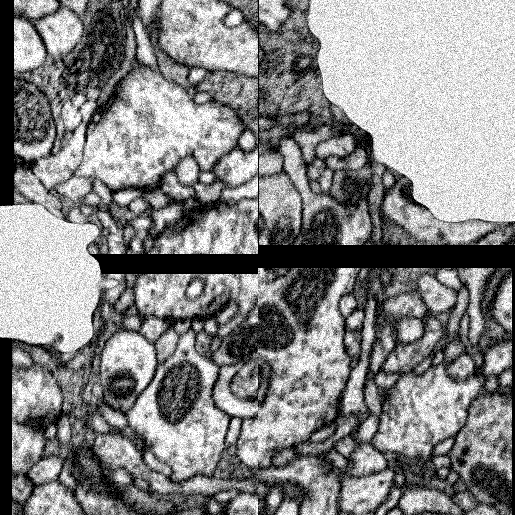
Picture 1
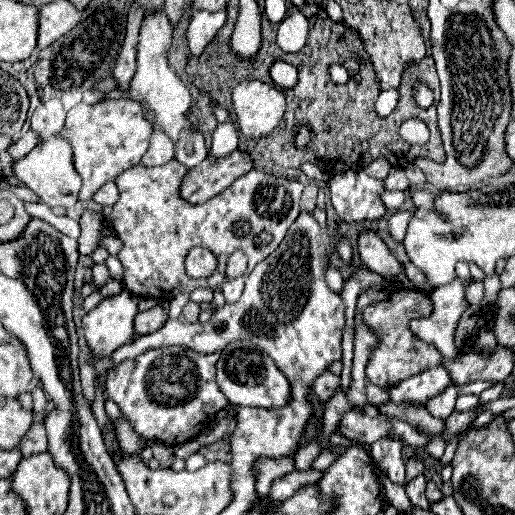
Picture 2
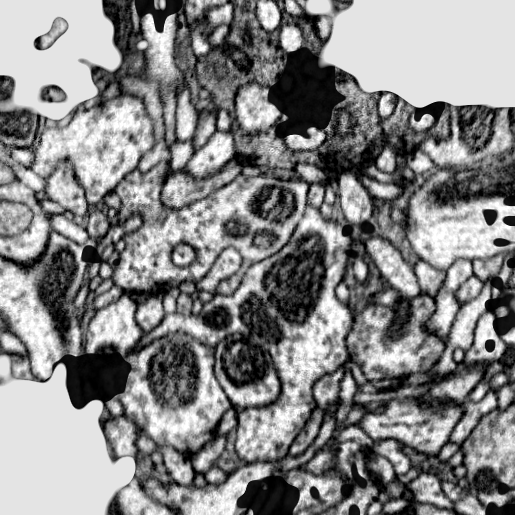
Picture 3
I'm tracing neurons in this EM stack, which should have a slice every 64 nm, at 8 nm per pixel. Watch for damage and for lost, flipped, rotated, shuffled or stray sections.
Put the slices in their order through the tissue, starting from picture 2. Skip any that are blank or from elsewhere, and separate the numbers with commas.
2, 3, 1

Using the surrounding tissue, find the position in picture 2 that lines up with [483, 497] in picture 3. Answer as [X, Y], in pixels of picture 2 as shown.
[465, 502]

